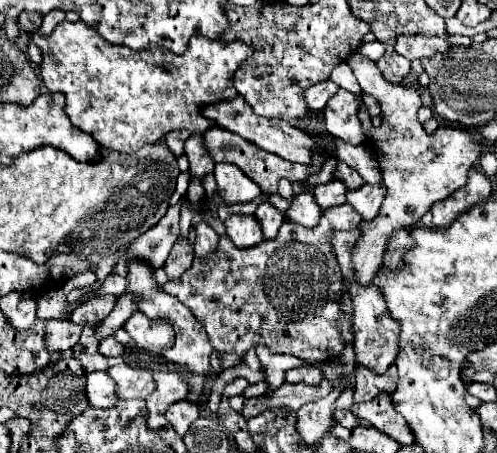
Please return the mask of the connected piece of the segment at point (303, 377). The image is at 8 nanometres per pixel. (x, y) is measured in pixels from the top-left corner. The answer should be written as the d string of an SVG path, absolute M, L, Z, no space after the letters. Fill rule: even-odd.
M301 365L301 367L293 367L287 371L287 383L305 383L305 385L319 385L323 375L321 369L313 367L313 365Z

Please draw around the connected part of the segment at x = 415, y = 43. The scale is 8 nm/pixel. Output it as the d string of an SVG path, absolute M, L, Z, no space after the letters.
M459 34L449 35L449 39L439 37L411 37L411 35L399 35L395 41L395 51L409 61L421 59L421 57L433 57L437 51L447 51L451 45L471 45L472 40L468 36Z

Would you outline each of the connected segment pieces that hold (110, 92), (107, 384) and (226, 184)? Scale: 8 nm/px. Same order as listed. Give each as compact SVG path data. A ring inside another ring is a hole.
M63 21L53 29L49 37L37 35L37 31L29 33L29 37L41 49L41 55L43 55L41 79L45 87L53 93L55 91L65 93L65 113L71 119L71 123L77 129L89 133L101 147L127 153L127 155L133 155L145 143L161 141L169 131L175 131L175 129L205 133L215 123L205 119L199 109L207 103L235 97L237 95L233 87L235 67L239 67L243 59L251 57L251 47L247 47L243 41L225 43L225 41L207 39L201 35L195 35L189 41L189 47L183 55L175 55L156 45L147 50L135 51L125 45L107 43L95 29L87 27L83 21L77 21L77 23ZM81 53L103 53L103 55L91 55L91 59L83 59L81 63Z
M95 371L87 375L87 399L93 407L115 407L119 397L115 381L105 371Z
M217 163L213 175L217 179L219 195L227 205L249 203L261 195L259 185L247 179L247 175L233 163Z

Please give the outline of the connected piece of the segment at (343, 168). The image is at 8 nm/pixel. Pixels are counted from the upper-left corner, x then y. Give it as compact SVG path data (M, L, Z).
M339 163L337 171L335 171L335 177L339 177L347 185L347 189L357 189L357 187L365 185L363 177L355 169L351 169L349 165L345 165L345 163Z

